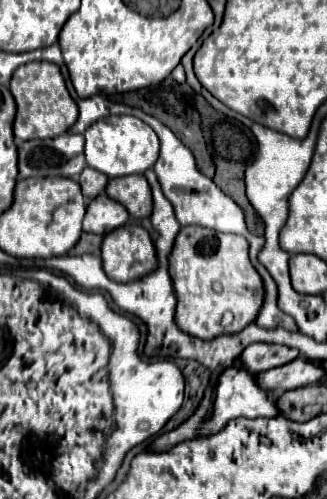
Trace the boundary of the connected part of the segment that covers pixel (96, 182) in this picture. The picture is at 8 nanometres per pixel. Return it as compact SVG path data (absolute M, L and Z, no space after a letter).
M84 168L84 172L80 174L80 186L82 186L82 194L86 202L90 202L92 198L100 196L106 190L108 176L96 172L94 168Z

